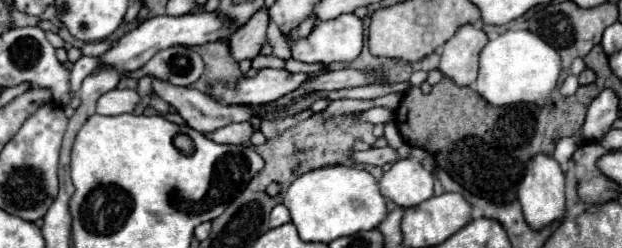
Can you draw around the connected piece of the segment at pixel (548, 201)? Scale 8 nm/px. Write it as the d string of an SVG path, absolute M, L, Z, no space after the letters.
M535 156L527 164L527 174L519 184L519 204L531 230L543 230L565 216L565 176L551 156Z

